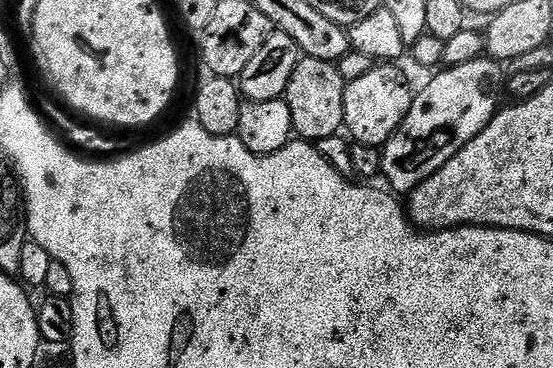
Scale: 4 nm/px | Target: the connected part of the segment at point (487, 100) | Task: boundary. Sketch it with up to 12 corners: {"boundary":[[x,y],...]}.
{"boundary":[[484,56],[440,69],[381,148],[382,181],[410,195],[501,109]]}

